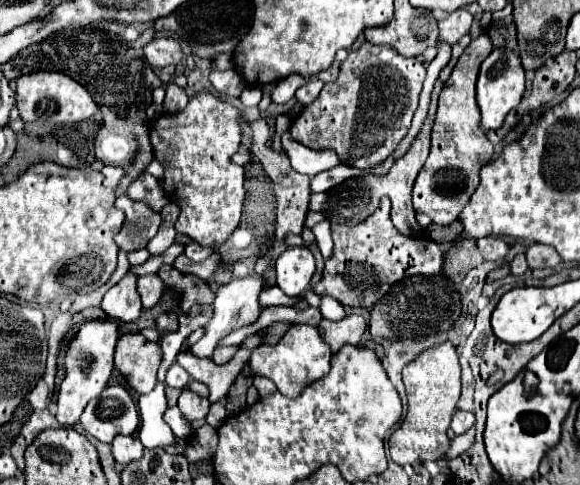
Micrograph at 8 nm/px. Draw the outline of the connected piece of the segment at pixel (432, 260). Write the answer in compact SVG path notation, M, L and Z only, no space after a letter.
M384 197L380 207L356 227L332 223L334 249L332 257L326 261L322 279L312 287L312 291L322 297L330 295L346 307L366 307L370 309L382 297L388 295L388 289L414 275L438 275L444 267L442 245L432 241L426 233L422 235L400 235L390 219L390 199Z

